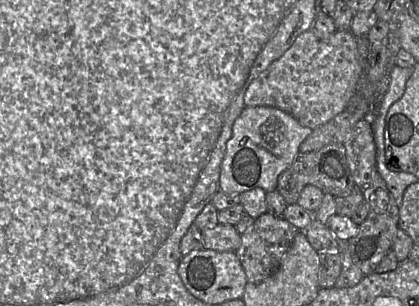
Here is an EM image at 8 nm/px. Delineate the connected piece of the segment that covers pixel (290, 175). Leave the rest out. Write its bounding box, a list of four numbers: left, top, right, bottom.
[277,144,359,204]

